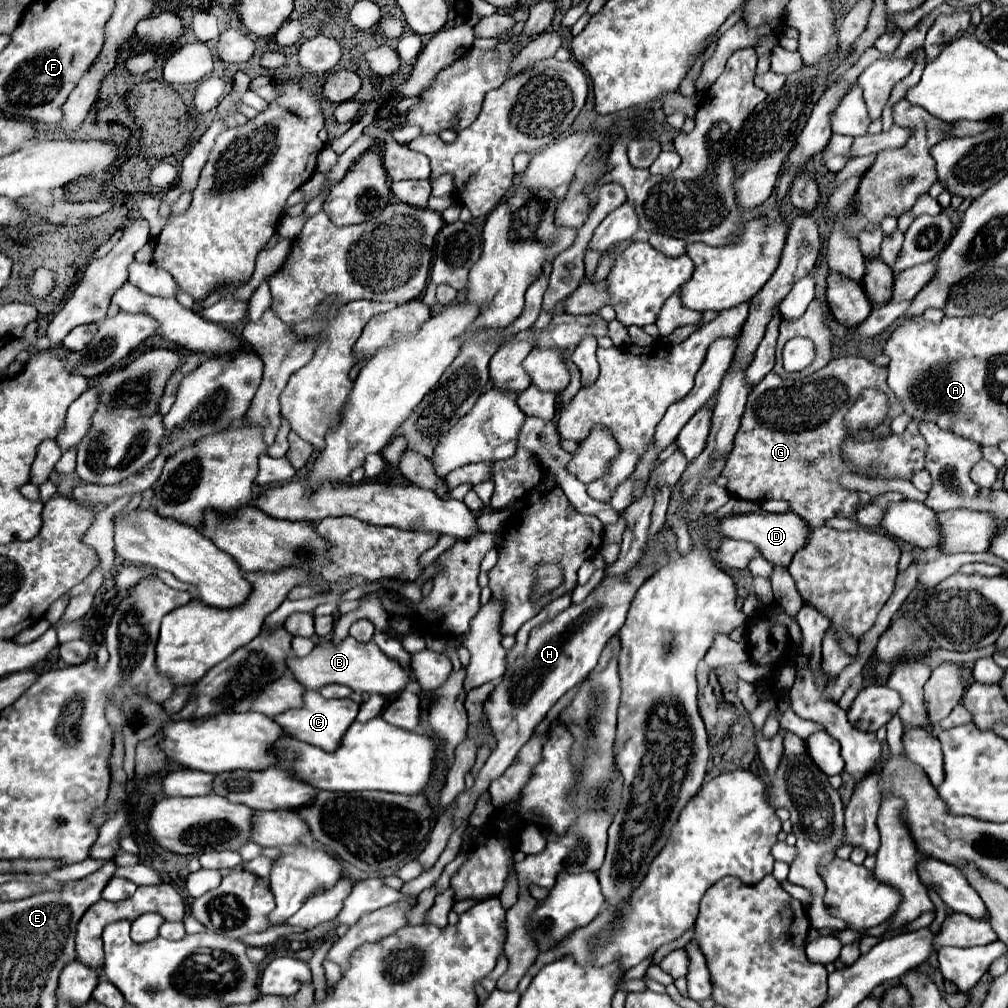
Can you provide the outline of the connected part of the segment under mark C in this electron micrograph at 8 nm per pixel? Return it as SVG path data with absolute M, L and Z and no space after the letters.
M306 690L302 708L286 710L284 714L274 716L272 720L282 728L282 732L288 738L302 740L306 744L312 744L312 746L318 746L326 752L332 752L332 750L336 750L336 746L338 746L340 738L344 736L344 732L348 730L348 726L356 720L356 714L358 714L358 704L350 698L326 700L326 698L322 698L322 694L318 690Z

